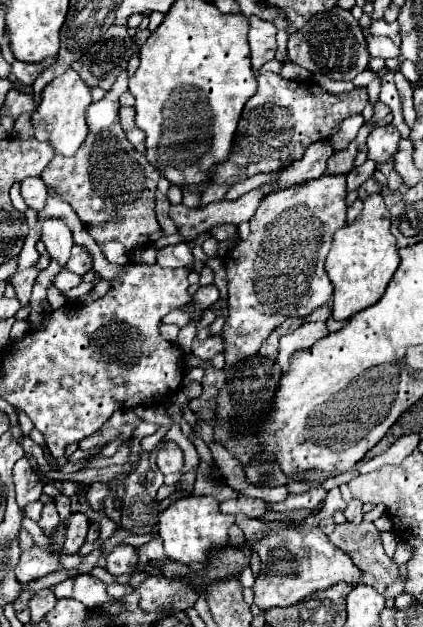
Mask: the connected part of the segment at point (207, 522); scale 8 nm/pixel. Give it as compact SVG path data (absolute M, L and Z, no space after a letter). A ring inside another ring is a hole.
M181 497L173 501L159 517L159 537L163 539L165 553L173 561L181 561L185 565L207 563L209 547L223 545L229 541L229 527L235 523L233 515L223 515L219 511L219 503L213 497Z

